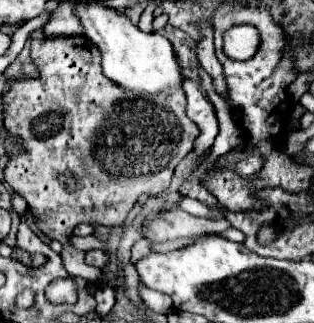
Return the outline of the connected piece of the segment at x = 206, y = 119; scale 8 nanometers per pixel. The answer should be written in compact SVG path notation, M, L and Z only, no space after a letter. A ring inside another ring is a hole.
M185 79L183 91L187 95L185 113L191 121L195 121L201 127L201 135L195 139L195 147L193 147L193 151L199 155L199 159L197 159L197 165L199 165L205 161L203 155L213 147L213 141L219 133L217 115L215 115L215 107L211 105L211 101L207 101L205 93L193 79Z

